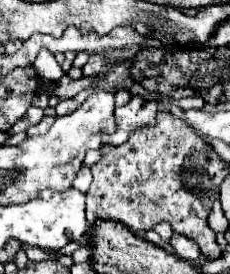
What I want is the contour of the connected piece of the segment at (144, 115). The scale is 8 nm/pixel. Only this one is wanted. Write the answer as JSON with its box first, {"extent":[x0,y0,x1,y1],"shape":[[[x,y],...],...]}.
{"extent":[114,95,158,133],"shape":[[[134,95],[128,105],[118,107],[114,111],[114,117],[116,117],[116,123],[118,123],[120,131],[132,133],[134,129],[140,129],[142,125],[154,125],[156,113],[158,113],[158,103],[156,101]]]}

